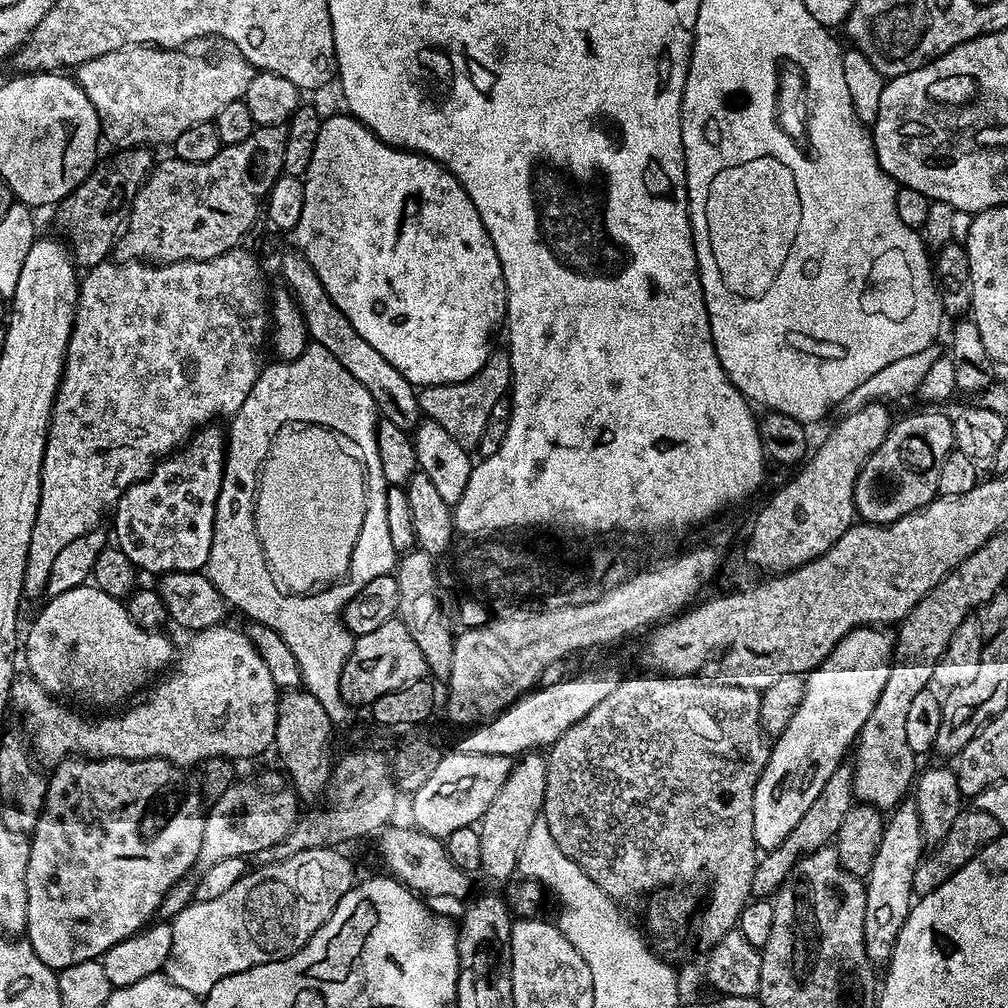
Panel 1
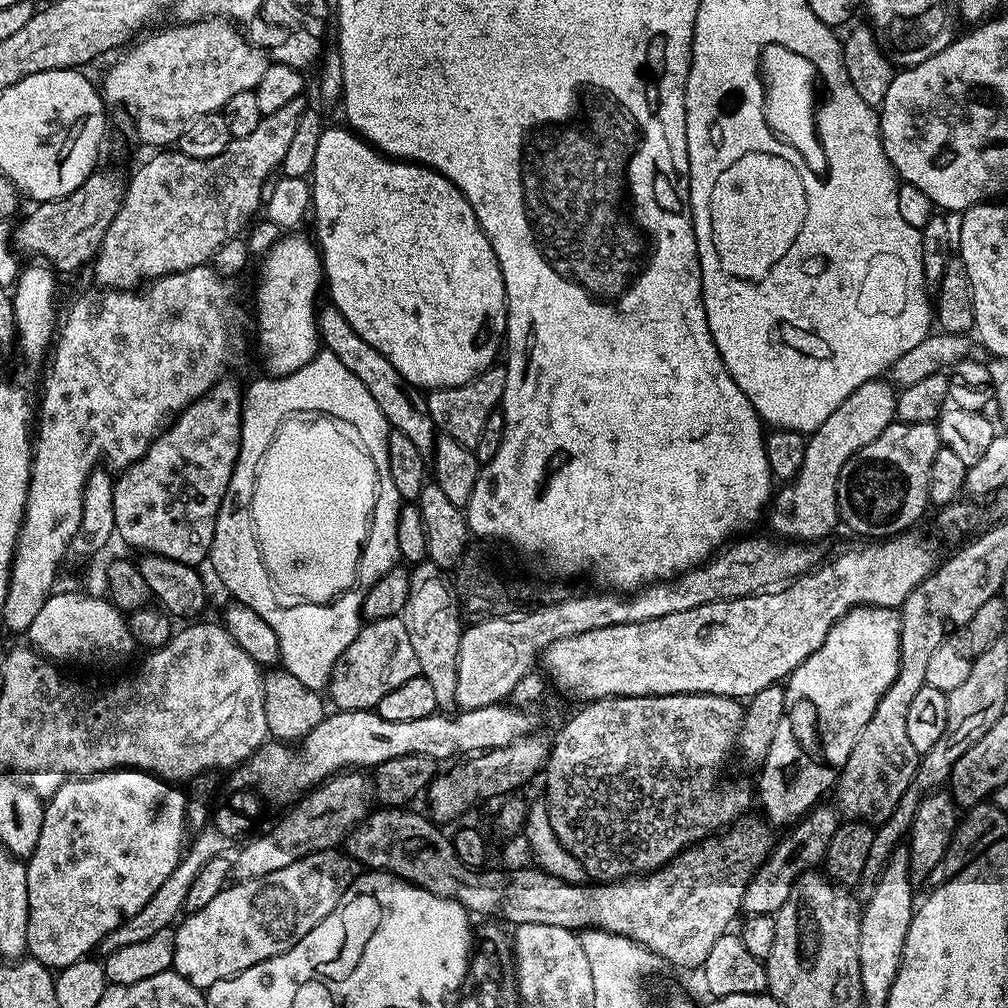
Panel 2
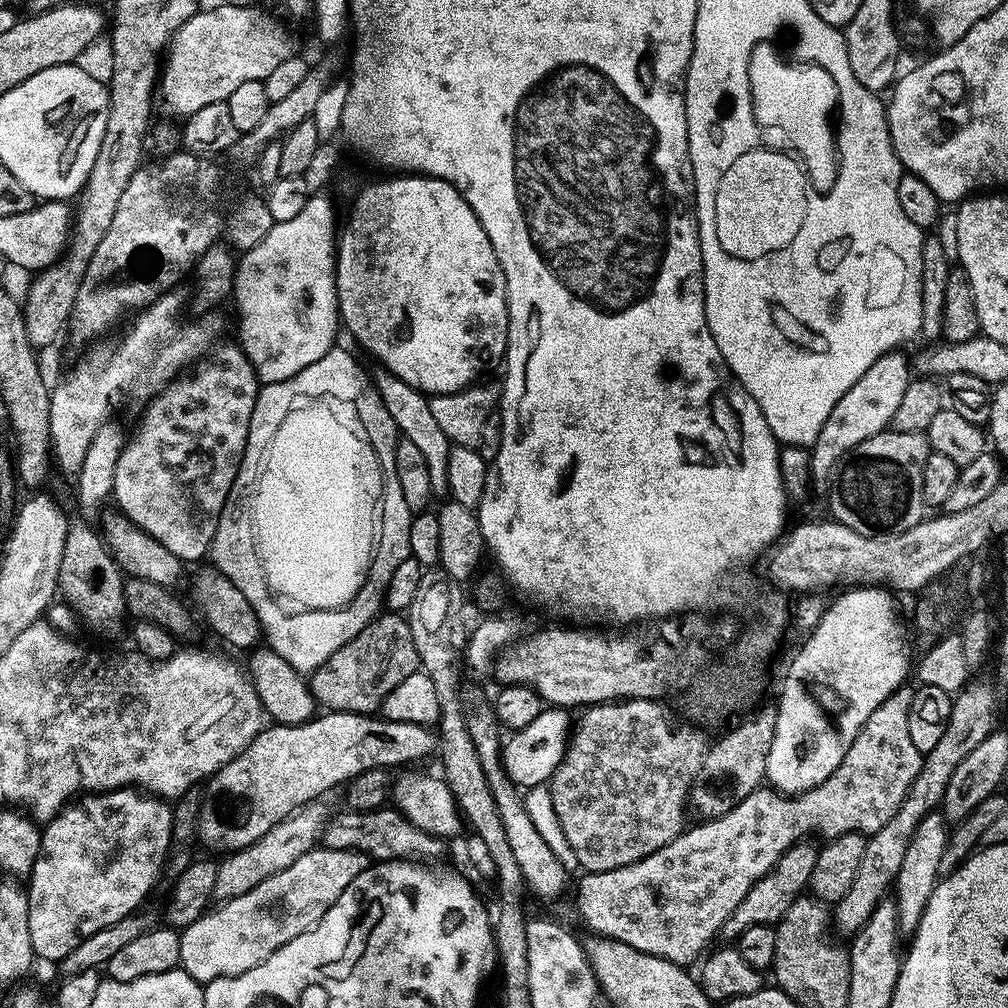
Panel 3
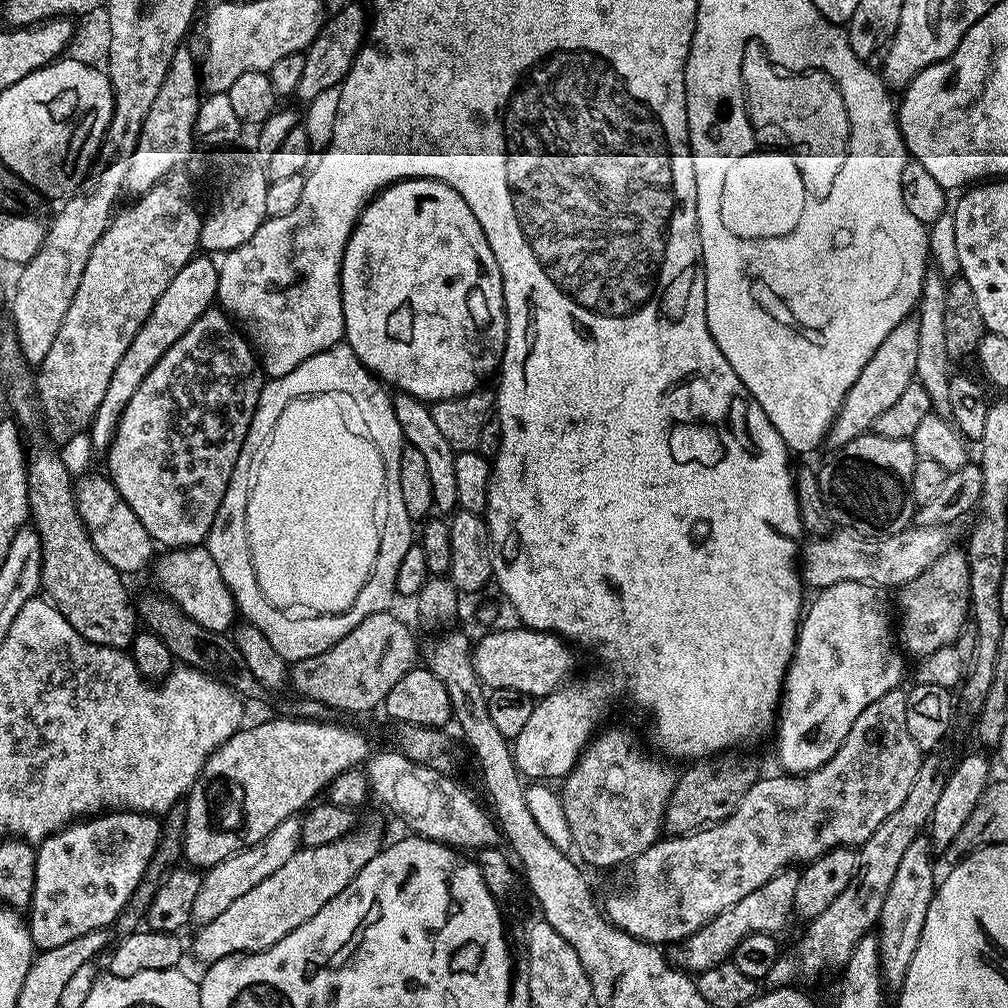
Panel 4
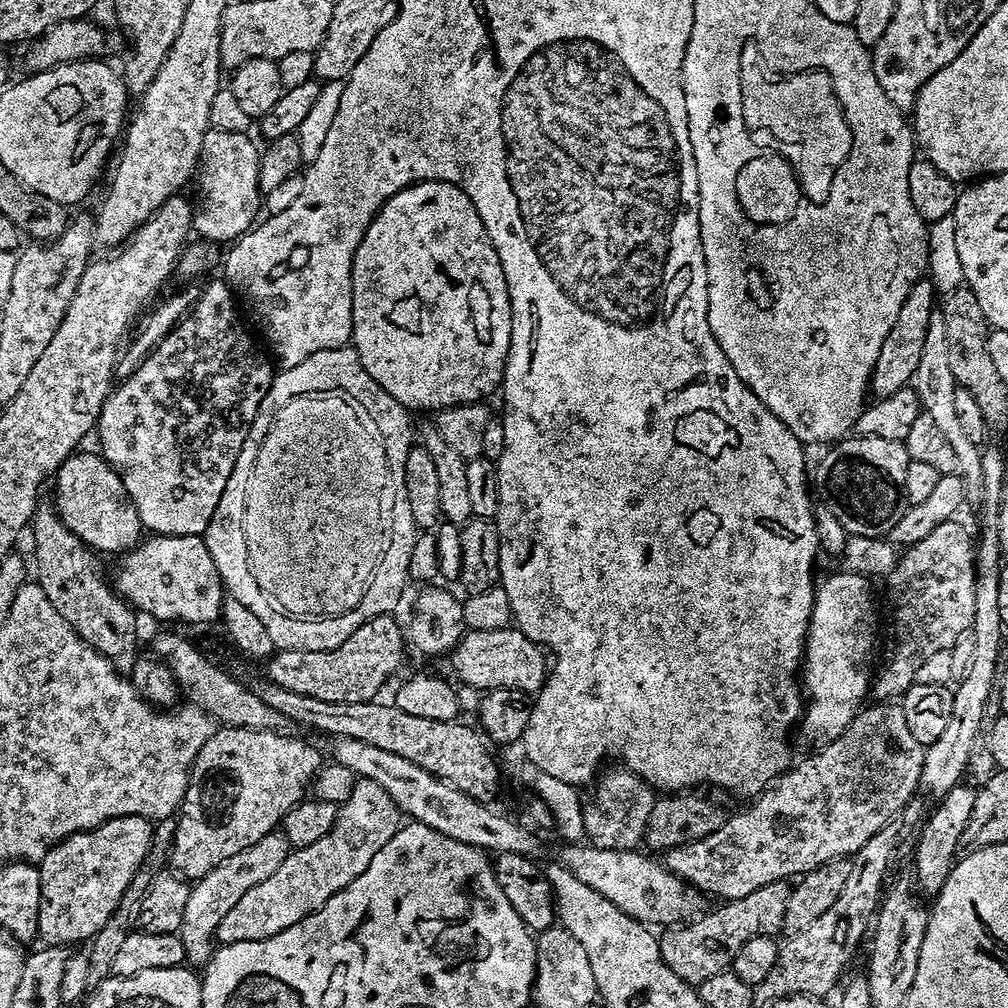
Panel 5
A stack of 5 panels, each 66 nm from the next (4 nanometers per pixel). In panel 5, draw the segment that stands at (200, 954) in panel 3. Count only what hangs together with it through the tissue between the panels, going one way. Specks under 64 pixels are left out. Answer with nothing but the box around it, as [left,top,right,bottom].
[216,779,402,945]

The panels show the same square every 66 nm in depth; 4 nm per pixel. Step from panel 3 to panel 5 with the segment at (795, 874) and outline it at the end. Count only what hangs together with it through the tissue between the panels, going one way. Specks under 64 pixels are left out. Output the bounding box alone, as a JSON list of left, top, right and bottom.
[659,881,791,986]

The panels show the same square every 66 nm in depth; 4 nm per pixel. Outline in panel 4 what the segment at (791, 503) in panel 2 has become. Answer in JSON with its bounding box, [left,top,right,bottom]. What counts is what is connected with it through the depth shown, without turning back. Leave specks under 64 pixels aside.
[826,318,918,449]

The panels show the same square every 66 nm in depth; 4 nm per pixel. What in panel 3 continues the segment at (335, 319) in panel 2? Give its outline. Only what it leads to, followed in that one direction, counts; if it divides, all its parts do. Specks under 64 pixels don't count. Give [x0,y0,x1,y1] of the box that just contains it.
[374,370,453,497]

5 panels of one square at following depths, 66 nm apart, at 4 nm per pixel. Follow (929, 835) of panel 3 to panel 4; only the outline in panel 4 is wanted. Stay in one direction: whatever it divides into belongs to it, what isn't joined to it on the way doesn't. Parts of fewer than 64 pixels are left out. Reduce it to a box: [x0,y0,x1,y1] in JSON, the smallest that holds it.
[878,834,938,989]

